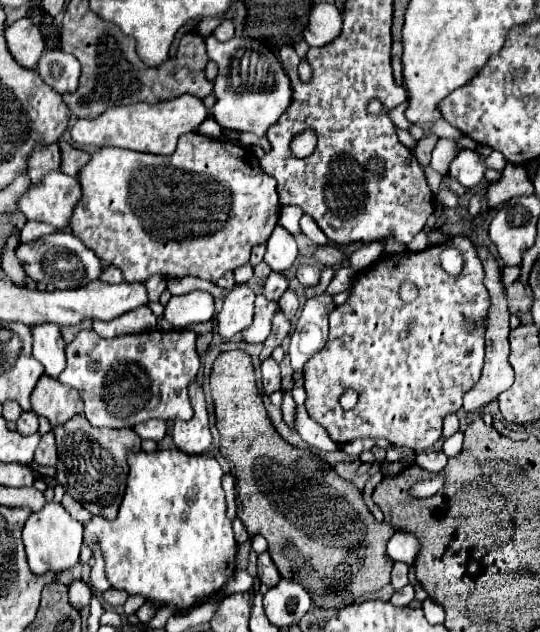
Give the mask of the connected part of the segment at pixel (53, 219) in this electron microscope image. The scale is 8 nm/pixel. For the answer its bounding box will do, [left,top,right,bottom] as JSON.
[19,172,81,230]

